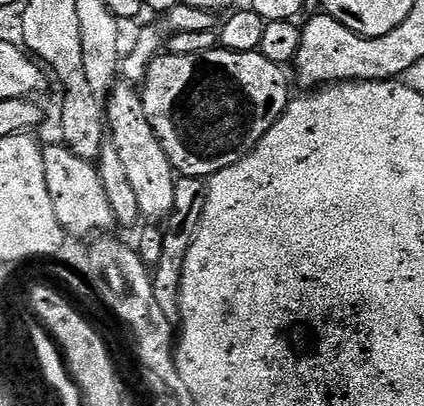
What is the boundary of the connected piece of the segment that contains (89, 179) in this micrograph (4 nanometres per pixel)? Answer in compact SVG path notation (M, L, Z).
M46 144L41 151L47 192L50 193L51 203L55 206L55 219L59 219L62 229L70 238L89 239L102 231L112 230L109 228L115 224L115 218L98 166L92 161L79 159L79 155L69 152L64 144L56 144L49 146Z

